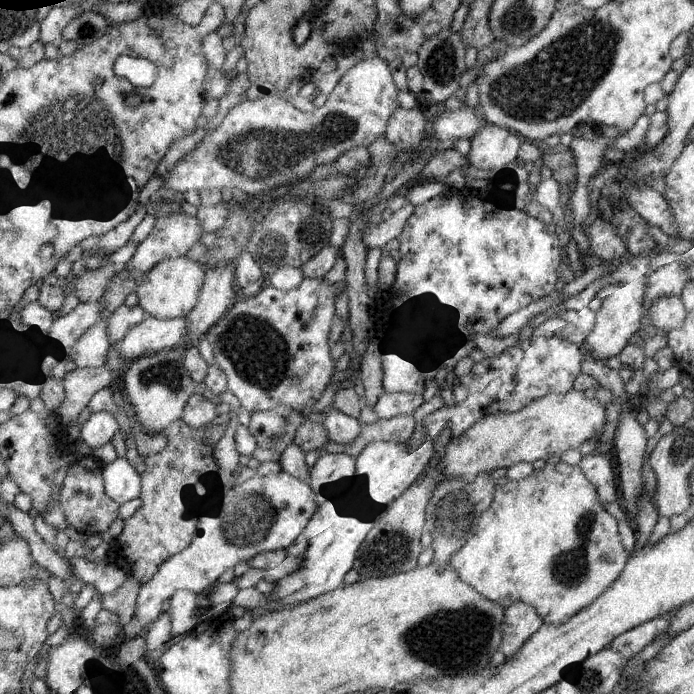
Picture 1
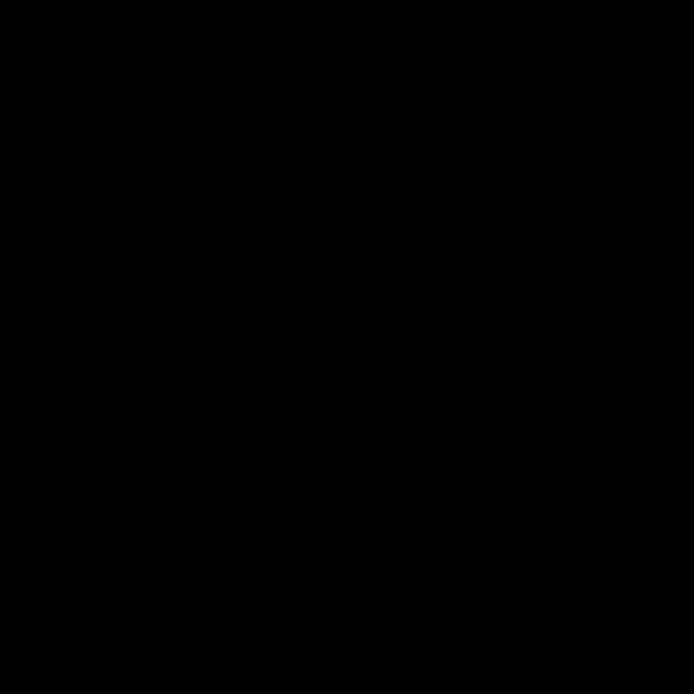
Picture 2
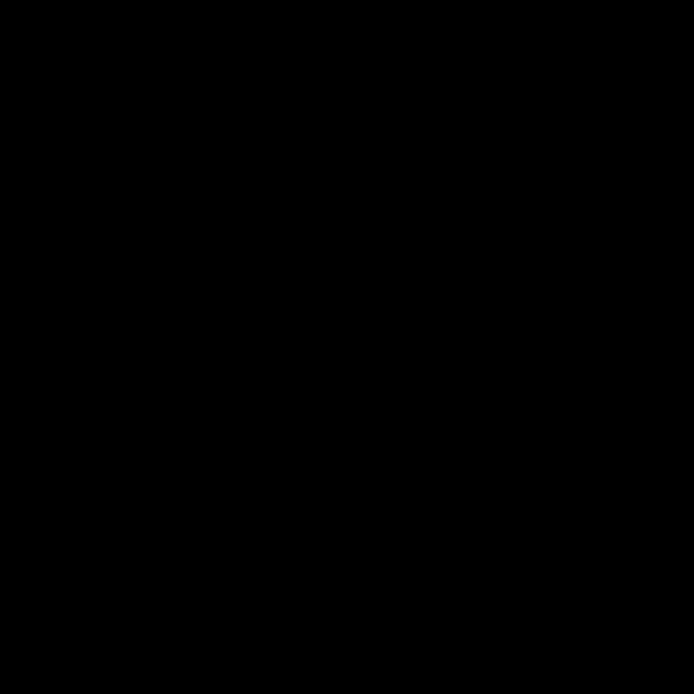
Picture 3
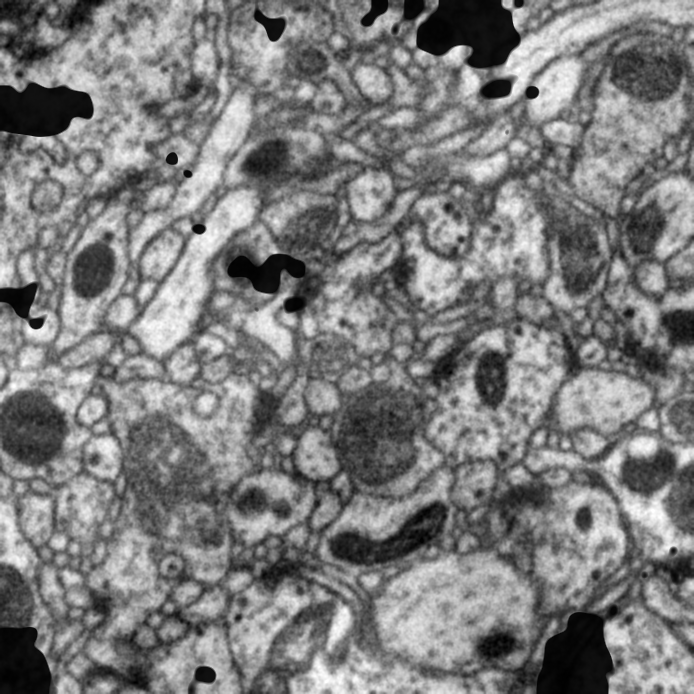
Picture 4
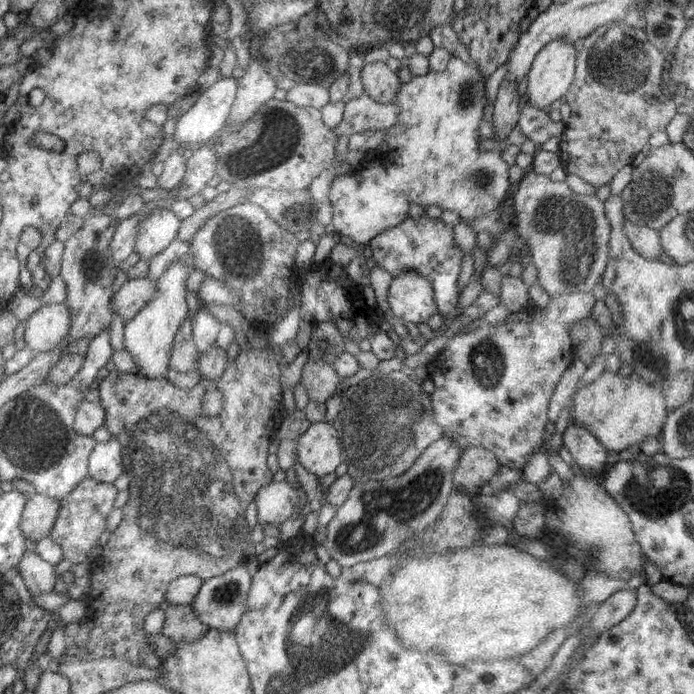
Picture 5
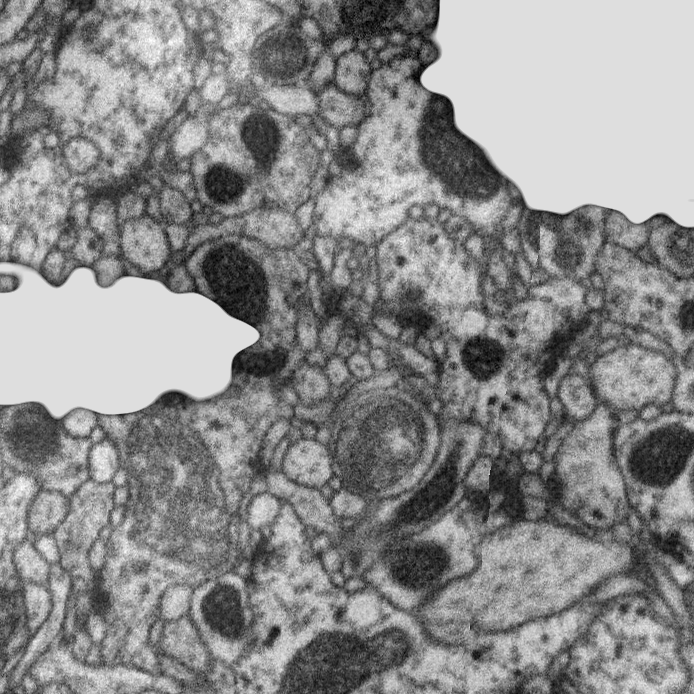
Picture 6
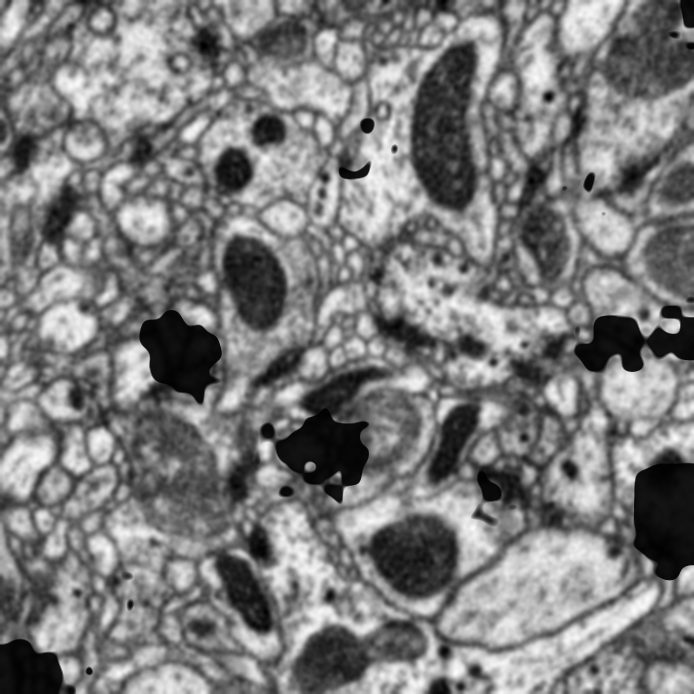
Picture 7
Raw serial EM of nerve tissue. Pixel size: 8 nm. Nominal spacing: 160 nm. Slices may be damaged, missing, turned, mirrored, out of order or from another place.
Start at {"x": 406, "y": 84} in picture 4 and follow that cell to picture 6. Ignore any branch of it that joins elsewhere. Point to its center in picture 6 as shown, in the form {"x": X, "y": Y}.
{"x": 340, "y": 110}

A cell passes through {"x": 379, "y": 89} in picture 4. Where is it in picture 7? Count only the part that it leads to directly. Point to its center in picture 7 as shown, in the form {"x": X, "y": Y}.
{"x": 351, "y": 61}

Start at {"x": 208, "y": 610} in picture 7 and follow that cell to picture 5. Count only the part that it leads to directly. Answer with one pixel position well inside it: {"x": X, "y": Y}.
{"x": 182, "y": 627}

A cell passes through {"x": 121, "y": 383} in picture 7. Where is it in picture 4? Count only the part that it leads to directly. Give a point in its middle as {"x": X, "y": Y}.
{"x": 175, "y": 313}

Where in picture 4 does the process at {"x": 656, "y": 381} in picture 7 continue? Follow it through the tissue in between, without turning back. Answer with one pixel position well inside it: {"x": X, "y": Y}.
{"x": 603, "y": 400}

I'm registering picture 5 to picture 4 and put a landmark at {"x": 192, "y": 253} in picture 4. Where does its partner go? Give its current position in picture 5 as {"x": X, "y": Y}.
{"x": 191, "y": 235}

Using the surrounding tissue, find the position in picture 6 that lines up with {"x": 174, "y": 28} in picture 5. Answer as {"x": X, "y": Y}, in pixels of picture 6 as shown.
{"x": 164, "y": 36}

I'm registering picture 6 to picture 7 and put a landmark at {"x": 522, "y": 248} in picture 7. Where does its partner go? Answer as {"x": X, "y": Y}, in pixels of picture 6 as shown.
{"x": 530, "y": 246}

